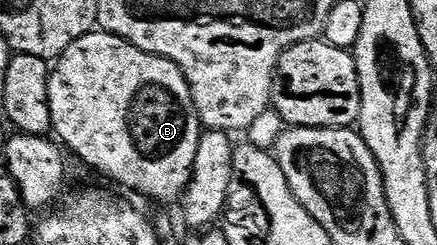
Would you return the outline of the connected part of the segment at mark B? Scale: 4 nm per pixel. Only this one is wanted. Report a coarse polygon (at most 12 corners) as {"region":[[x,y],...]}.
{"region":[[108,31],[55,60],[55,138],[153,199],[202,124],[174,61]]}

